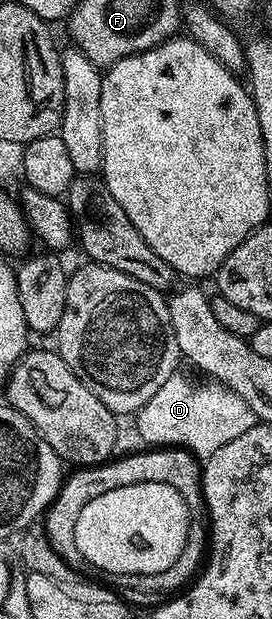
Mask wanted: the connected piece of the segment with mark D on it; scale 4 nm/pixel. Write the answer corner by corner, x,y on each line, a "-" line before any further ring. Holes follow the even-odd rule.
176,373
166,379
157,393
136,412
137,431
153,447
188,449
199,459
212,456
222,445
255,426
255,414
245,401
222,383
193,383
-
204,383
204,384
203,384

